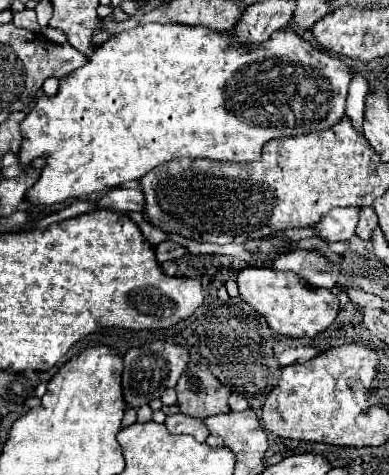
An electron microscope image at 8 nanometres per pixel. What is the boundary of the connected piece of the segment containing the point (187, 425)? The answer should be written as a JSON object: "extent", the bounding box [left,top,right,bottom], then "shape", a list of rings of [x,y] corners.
{"extent":[165,413,209,443],"shape":[[[183,413],[169,415],[169,417],[165,419],[165,427],[167,427],[173,435],[189,433],[189,435],[193,435],[199,443],[205,443],[205,439],[209,437],[209,429],[205,427],[203,421],[197,421],[197,417],[189,417],[189,415],[183,415]]]}

